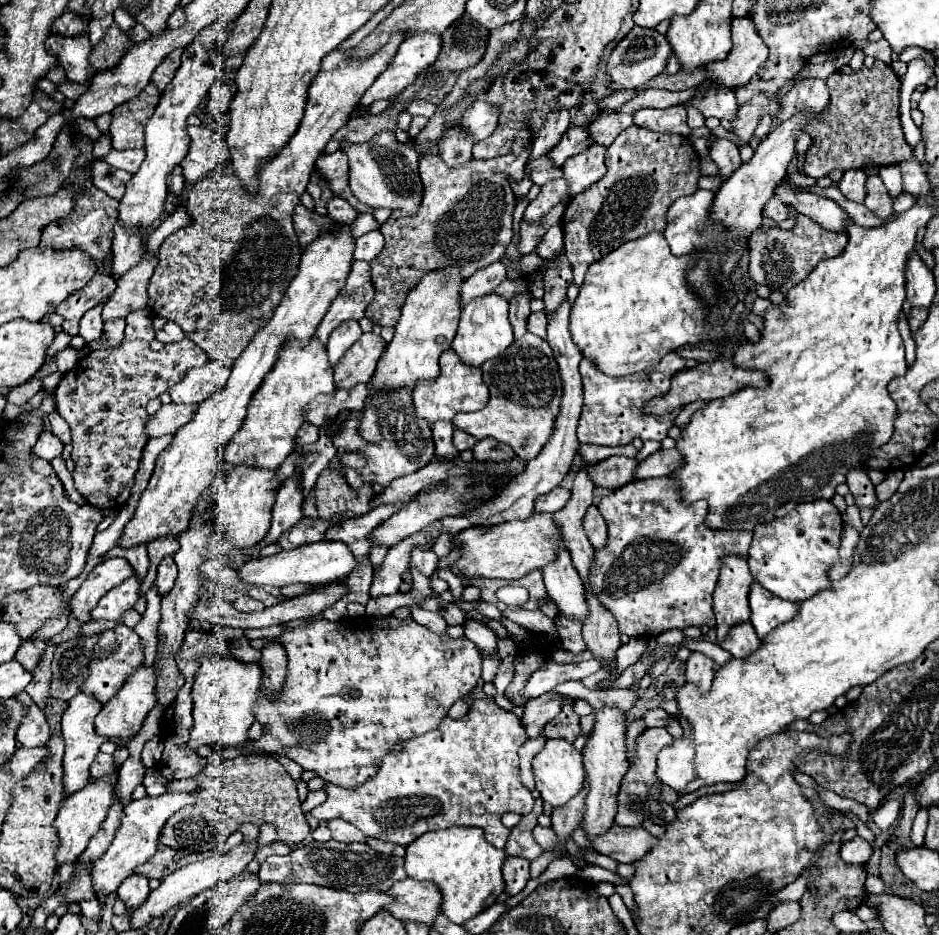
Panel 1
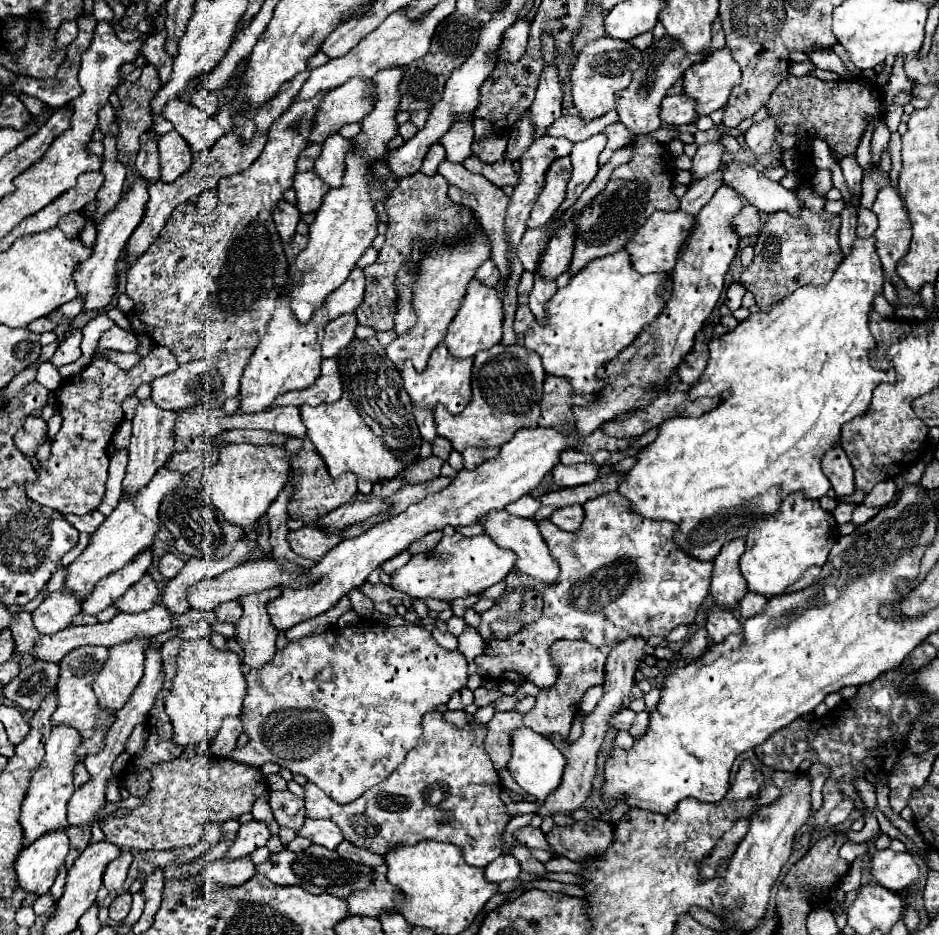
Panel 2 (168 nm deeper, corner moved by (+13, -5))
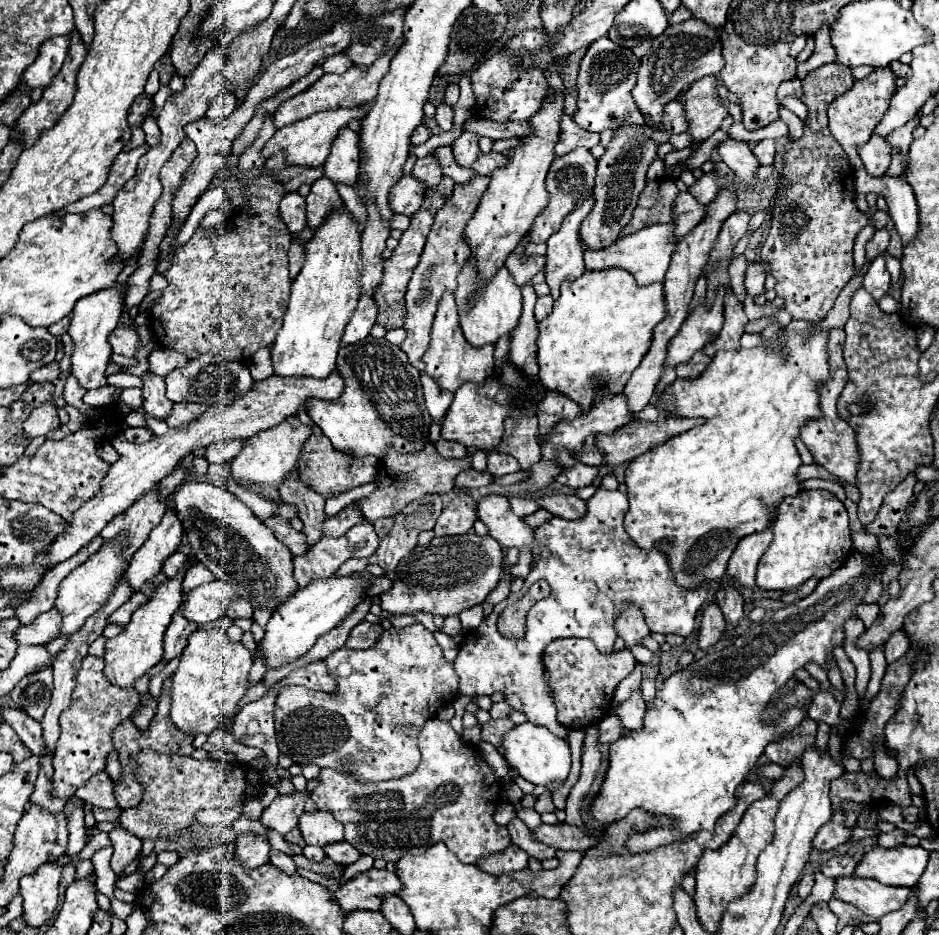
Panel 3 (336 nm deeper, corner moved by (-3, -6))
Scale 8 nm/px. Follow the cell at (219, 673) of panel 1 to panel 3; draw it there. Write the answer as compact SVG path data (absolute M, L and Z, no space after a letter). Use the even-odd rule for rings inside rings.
M196 630L188 638L182 662L172 676L172 708L170 720L186 734L212 734L220 726L222 716L234 716L238 704L248 692L248 672L252 654L240 642L230 642L226 630Z

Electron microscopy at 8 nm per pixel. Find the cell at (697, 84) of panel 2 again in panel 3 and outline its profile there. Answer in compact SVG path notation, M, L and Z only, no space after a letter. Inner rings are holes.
M704 76L696 80L686 92L686 118L690 120L688 134L694 142L710 138L722 120L728 116L728 100L716 90L716 76Z

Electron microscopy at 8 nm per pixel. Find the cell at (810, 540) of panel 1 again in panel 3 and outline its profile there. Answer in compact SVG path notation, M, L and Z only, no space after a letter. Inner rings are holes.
M802 490L796 496L786 496L780 506L776 520L772 524L774 538L764 552L764 556L758 562L758 572L756 572L756 584L762 590L796 590L800 584L804 584L812 576L826 578L834 570L838 570L848 556L852 554L852 536L848 528L848 514L844 504L828 490Z

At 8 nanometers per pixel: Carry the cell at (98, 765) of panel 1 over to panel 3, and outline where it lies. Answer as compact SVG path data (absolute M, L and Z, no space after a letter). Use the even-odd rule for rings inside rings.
M104 770L98 772L96 776L92 776L92 780L88 780L88 784L80 786L74 796L92 806L118 808L118 800L114 796L114 782L110 780L110 776Z

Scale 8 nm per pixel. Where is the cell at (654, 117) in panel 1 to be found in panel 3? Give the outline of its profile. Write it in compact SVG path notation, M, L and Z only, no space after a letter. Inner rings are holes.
M690 18L682 24L668 26L664 34L656 36L652 40L650 52L642 58L640 66L640 76L638 82L632 90L634 102L638 110L652 120L652 128L662 130L662 116L664 116L664 104L676 100L676 96L688 88L694 80L700 80L702 76L708 74L718 74L724 68L724 58L722 58L722 40L720 40L720 30L714 30L708 24L702 24L696 18Z

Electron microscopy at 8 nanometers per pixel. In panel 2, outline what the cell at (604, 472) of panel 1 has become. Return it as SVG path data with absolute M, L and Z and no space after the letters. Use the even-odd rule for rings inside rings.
M558 463L552 469L552 481L562 489L592 483L596 477L598 477L598 467L590 465L590 463L580 463L580 465L572 465L572 467Z

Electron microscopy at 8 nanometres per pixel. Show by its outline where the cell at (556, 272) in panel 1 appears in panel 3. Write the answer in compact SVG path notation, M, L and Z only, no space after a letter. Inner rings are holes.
M624 124L616 130L614 140L606 148L606 154L598 160L594 186L596 204L580 226L580 242L584 244L584 250L606 248L618 238L618 232L628 224L628 220L632 218L632 210L638 202L638 196L646 184L646 170L656 156L656 148L658 144L646 138L640 126Z

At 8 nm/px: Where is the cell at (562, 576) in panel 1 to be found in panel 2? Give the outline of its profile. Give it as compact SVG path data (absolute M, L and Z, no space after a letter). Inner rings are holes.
M490 511L488 515L484 515L482 519L478 519L478 523L484 527L484 533L492 537L492 541L496 545L500 545L502 549L508 549L508 551L514 551L516 553L516 569L520 573L526 573L534 579L540 579L544 583L552 583L556 577L558 577L558 567L556 567L556 561L552 559L550 551L548 551L548 545L544 543L540 531L538 531L538 525L536 521L532 519L520 519L520 517L514 517L506 511Z

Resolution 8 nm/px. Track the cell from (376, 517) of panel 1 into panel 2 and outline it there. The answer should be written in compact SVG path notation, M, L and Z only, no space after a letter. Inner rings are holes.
M304 525L298 531L290 531L288 533L288 545L294 553L302 555L302 557L310 557L310 559L322 559L322 555L326 555L332 547L336 547L340 539L322 533L320 529L316 529L314 525Z

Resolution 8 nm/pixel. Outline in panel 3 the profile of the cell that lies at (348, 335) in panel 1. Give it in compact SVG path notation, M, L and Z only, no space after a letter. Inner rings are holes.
M360 296L358 306L356 306L346 330L344 330L342 344L348 346L348 344L356 344L356 342L364 340L376 322L376 314L378 314L376 302L370 296Z

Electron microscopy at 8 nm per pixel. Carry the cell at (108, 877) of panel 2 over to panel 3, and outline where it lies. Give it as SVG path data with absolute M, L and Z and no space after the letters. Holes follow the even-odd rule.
M116 826L110 832L110 840L112 840L112 846L114 846L110 866L120 876L124 872L124 868L138 858L140 850L142 850L142 840L124 832L124 828L120 828L120 826Z

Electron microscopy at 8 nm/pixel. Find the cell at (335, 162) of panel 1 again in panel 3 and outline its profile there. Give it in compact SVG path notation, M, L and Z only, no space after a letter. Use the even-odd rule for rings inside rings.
M326 176L312 184L312 190L310 190L306 202L308 202L306 218L308 218L310 228L318 228L322 222L326 222L328 214L344 208L344 200L340 198L336 184L332 180L328 180Z

